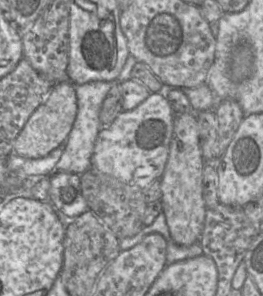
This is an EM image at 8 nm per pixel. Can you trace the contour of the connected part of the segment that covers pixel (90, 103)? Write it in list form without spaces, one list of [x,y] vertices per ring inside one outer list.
[[[92,81],[82,85],[75,85],[77,97],[77,116],[72,130],[66,139],[65,150],[56,164],[55,171],[75,173],[82,175],[92,167],[92,155],[99,131],[102,128],[100,122],[100,111],[113,83],[106,81]]]

